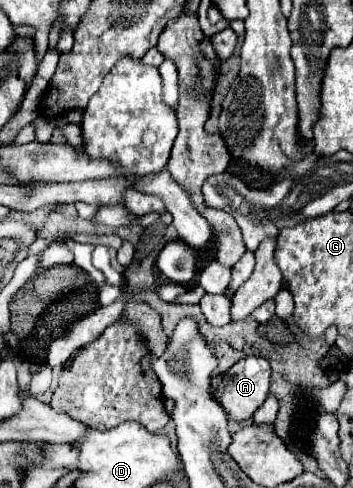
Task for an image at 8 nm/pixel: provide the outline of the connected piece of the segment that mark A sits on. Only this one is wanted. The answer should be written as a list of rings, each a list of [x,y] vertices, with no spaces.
[[[248,356],[244,360],[238,360],[228,372],[212,378],[212,394],[218,400],[218,404],[226,410],[228,420],[248,422],[254,416],[254,412],[262,406],[262,402],[268,398],[268,380],[270,364],[264,358]]]

